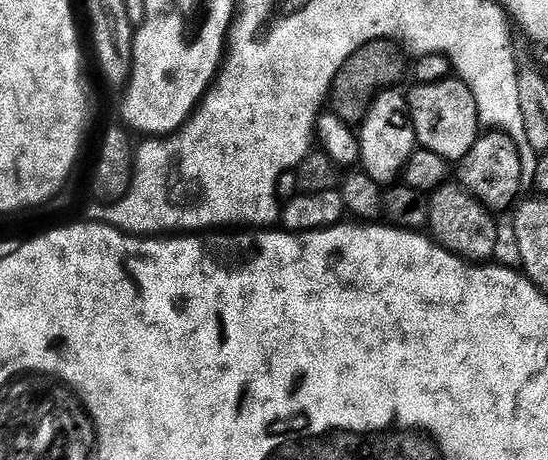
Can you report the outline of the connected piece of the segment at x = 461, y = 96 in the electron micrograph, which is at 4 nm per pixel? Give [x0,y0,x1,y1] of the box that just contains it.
[408,79,480,163]

